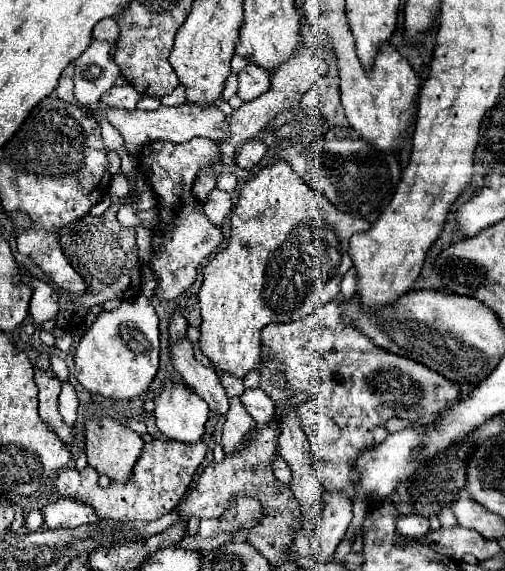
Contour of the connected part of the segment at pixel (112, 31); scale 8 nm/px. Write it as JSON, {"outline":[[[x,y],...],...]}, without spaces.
{"outline":[[[103,19],[95,25],[93,29],[93,37],[101,39],[101,41],[109,41],[115,43],[119,37],[119,25],[115,23],[115,19]]]}

